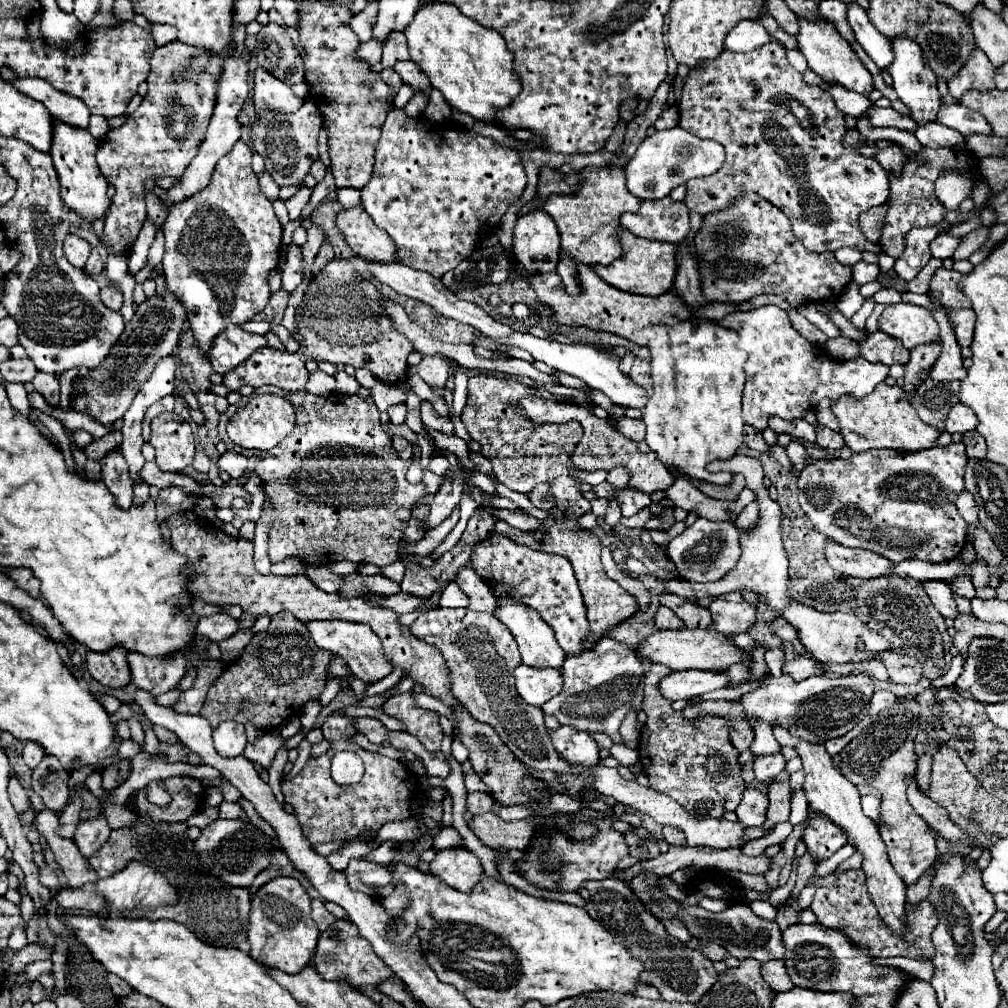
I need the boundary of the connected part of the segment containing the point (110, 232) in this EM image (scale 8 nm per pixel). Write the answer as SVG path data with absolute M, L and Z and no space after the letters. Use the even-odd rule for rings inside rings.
M179 40L155 48L147 78L147 96L125 124L111 128L101 140L97 164L115 188L105 218L105 242L117 252L129 250L145 224L145 180L181 176L193 156L197 156L205 128L213 116L213 104L217 104L217 80L225 58L225 54L205 52ZM169 130L173 130L173 136Z

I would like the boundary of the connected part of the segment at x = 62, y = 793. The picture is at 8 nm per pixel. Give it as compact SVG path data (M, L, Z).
M45 756L33 770L33 790L46 807L61 812L69 800L69 772L55 762L55 756Z

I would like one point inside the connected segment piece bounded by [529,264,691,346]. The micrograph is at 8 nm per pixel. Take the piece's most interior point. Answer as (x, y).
(598, 305)

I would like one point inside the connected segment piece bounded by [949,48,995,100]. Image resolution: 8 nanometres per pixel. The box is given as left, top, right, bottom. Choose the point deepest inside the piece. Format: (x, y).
(978, 74)

